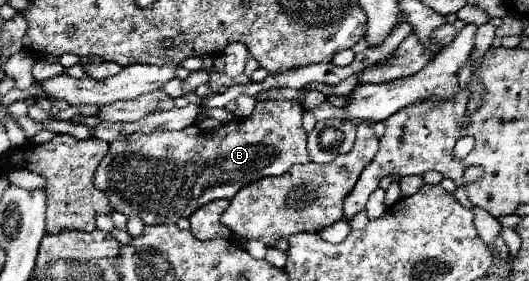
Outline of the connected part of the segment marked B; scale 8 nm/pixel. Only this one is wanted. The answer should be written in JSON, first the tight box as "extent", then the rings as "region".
{"extent":[95,100,309,224],"region":[[[267,100],[257,102],[253,114],[245,120],[233,120],[221,124],[213,132],[185,134],[177,132],[157,132],[157,134],[131,134],[109,144],[107,156],[101,160],[95,172],[95,186],[103,190],[111,206],[127,216],[139,216],[145,224],[175,224],[179,218],[189,218],[197,208],[211,200],[227,198],[231,200],[243,186],[257,182],[265,176],[281,176],[293,164],[307,164],[309,154],[305,148],[307,134],[301,126],[303,106],[293,100]]]}

